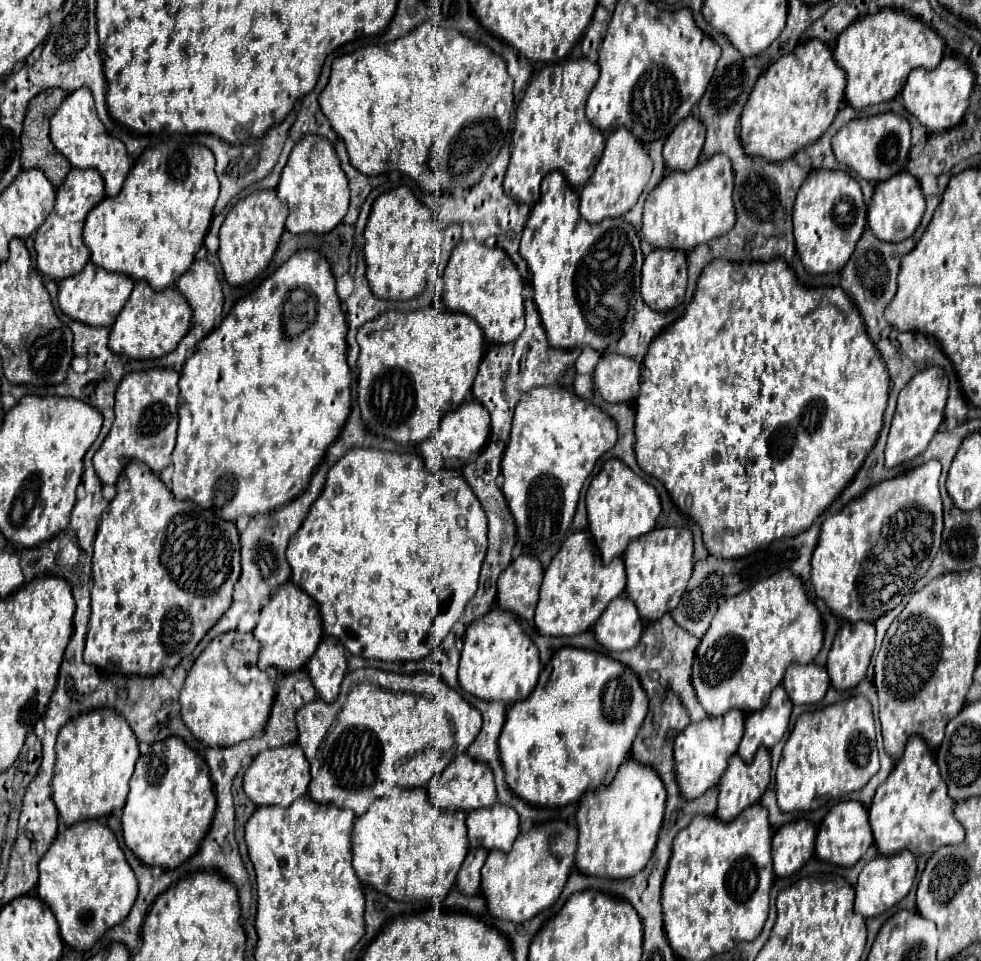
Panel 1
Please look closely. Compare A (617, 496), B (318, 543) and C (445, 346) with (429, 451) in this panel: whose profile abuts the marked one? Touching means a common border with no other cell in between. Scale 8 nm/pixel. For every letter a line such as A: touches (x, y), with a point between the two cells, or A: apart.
A: apart
B: touches (440, 471)
C: touches (434, 433)

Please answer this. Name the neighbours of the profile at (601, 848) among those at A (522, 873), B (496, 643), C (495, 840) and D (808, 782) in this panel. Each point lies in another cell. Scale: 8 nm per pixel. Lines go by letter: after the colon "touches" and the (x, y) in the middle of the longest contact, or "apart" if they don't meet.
A: touches (576, 846)
B: apart
C: apart
D: apart

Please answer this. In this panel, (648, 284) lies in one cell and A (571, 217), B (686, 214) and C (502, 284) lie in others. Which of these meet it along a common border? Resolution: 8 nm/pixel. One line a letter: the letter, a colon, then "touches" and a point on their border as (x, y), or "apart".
A: touches (640, 275)
B: touches (670, 248)
C: apart

